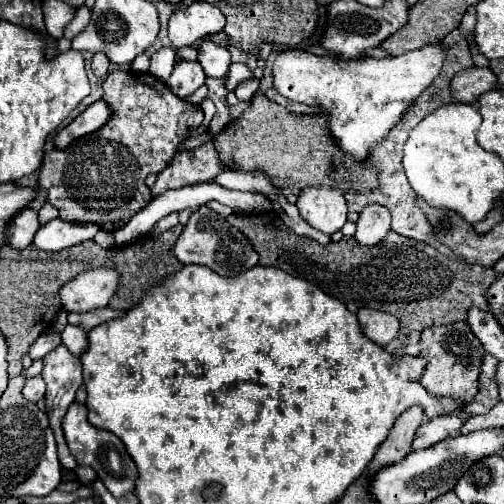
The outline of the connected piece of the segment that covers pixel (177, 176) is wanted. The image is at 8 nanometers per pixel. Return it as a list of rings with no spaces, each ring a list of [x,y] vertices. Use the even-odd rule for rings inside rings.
[[[211,142],[193,148],[193,150],[181,150],[173,156],[169,166],[157,174],[157,182],[151,188],[153,196],[163,194],[171,188],[181,188],[183,184],[195,184],[195,182],[207,182],[217,178],[223,170],[229,170],[215,152],[215,146]]]

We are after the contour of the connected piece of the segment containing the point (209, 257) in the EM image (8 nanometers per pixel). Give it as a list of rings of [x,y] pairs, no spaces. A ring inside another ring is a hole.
[[[207,206],[199,208],[191,214],[179,240],[175,242],[173,252],[183,264],[203,264],[207,268],[213,268],[221,276],[241,274],[241,272],[257,266],[257,260],[259,260],[251,242],[235,226],[229,226],[223,216],[219,216],[215,210],[211,210]]]

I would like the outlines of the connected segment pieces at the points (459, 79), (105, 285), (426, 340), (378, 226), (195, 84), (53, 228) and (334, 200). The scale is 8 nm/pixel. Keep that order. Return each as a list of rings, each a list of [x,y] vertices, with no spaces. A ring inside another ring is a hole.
[[[467,68],[455,74],[451,82],[451,94],[463,102],[471,104],[475,102],[481,94],[493,90],[497,86],[497,78],[489,68]]]
[[[97,268],[91,272],[79,274],[75,280],[67,282],[61,288],[61,302],[67,312],[89,312],[91,308],[103,308],[109,304],[109,300],[115,296],[119,288],[119,272],[111,268]]]
[[[455,322],[445,326],[429,326],[421,334],[421,354],[427,356],[427,368],[421,378],[421,384],[427,388],[433,396],[449,396],[463,400],[463,404],[469,404],[475,400],[475,394],[479,390],[479,372],[483,362],[483,346],[477,340],[477,336],[471,332],[467,322]]]
[[[369,204],[357,220],[355,240],[361,246],[377,246],[391,230],[391,214],[381,204]]]
[[[179,60],[173,68],[171,78],[167,80],[171,92],[179,98],[187,98],[193,94],[199,86],[205,84],[205,72],[199,62],[183,62]]]
[[[61,218],[51,220],[49,224],[41,226],[35,234],[33,246],[43,250],[63,250],[77,246],[81,242],[93,240],[93,236],[99,232],[97,224],[77,224],[77,222],[63,222]]]
[[[335,186],[303,188],[297,198],[301,218],[323,234],[335,234],[347,220],[345,192]]]

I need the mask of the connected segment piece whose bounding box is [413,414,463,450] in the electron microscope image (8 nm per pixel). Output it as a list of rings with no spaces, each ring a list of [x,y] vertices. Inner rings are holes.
[[[445,414],[433,420],[427,420],[419,426],[417,436],[413,440],[413,448],[421,450],[421,448],[429,448],[445,438],[449,438],[451,434],[459,432],[459,428],[463,426],[463,418],[455,416],[455,414]]]

